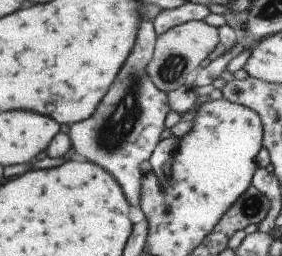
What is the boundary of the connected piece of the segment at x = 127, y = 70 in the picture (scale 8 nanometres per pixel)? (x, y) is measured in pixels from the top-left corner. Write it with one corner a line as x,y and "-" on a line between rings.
149,20
139,21
137,38
135,38
133,48
131,48
131,52
127,55
125,62
123,62
121,68
117,71
115,78
112,79
109,90
99,100
95,112
85,120
70,124
68,130
72,156
93,162
93,164
109,172
122,190
125,200
129,205
135,206
135,208
139,207
139,190
141,190
141,178
143,178
144,174
139,170
139,166
141,166
141,162
145,162
149,158
151,152
153,152
153,149
159,142
159,134
165,128
164,120
169,110
166,93
155,88
155,84
151,82
146,72
146,66
149,60
151,60
155,37
152,23

